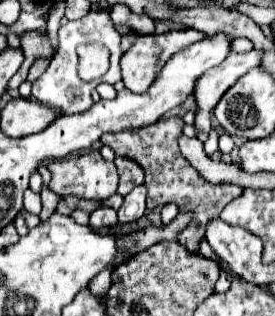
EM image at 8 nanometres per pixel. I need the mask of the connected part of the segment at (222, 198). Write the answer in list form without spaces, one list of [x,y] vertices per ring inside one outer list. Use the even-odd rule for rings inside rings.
[[[167,117],[161,119],[145,129],[133,129],[127,131],[131,133],[131,137],[123,135],[119,137],[119,133],[105,133],[105,137],[101,137],[103,145],[109,145],[113,149],[115,155],[119,157],[129,157],[133,161],[137,161],[137,165],[141,165],[141,169],[145,171],[145,187],[147,187],[146,205],[148,210],[154,210],[162,204],[175,203],[181,211],[193,211],[195,217],[193,221],[181,231],[181,239],[179,243],[183,247],[187,247],[191,253],[197,253],[199,249],[199,239],[205,235],[205,225],[209,219],[219,217],[219,213],[223,211],[223,207],[233,201],[235,197],[239,197],[243,193],[241,187],[237,185],[213,185],[209,181],[205,181],[195,169],[193,165],[189,165],[185,161],[185,157],[181,157],[177,139],[183,133],[183,119],[181,117]]]

